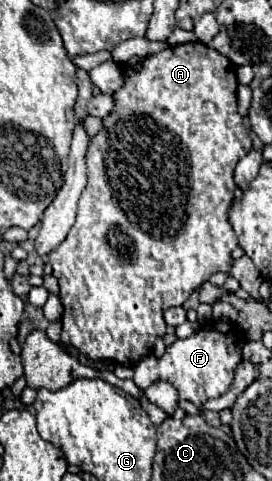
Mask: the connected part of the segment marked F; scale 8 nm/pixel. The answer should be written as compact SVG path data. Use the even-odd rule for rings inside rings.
M216 320L208 326L202 326L192 336L184 340L176 340L176 344L168 346L164 354L164 366L160 366L160 360L154 354L142 358L134 366L132 380L140 390L146 390L156 380L168 380L178 390L180 400L188 400L196 406L202 406L206 400L218 398L230 390L234 380L234 370L242 362L242 344L244 344L242 336L236 334L228 322ZM166 356L168 356L168 366L166 366ZM174 358L176 358L176 372L174 372Z

